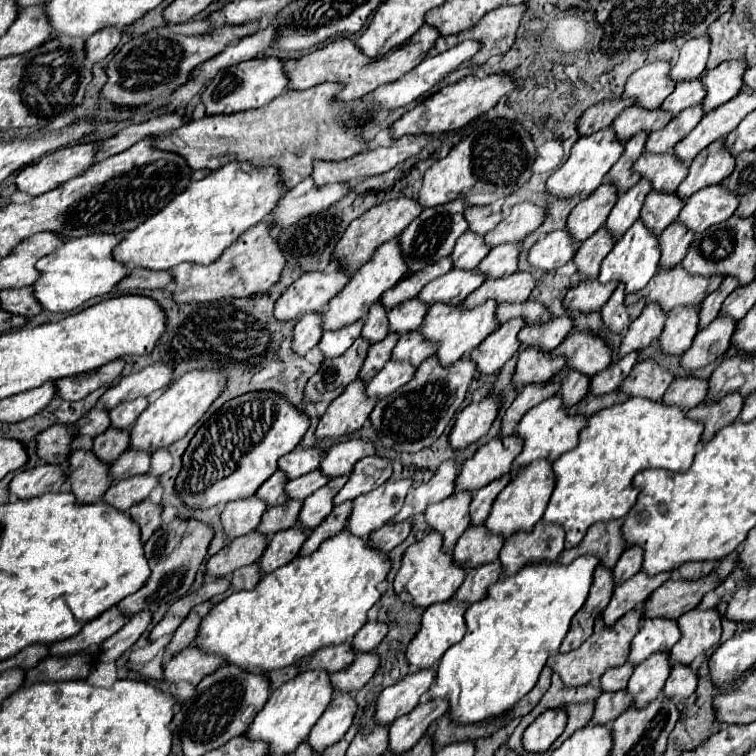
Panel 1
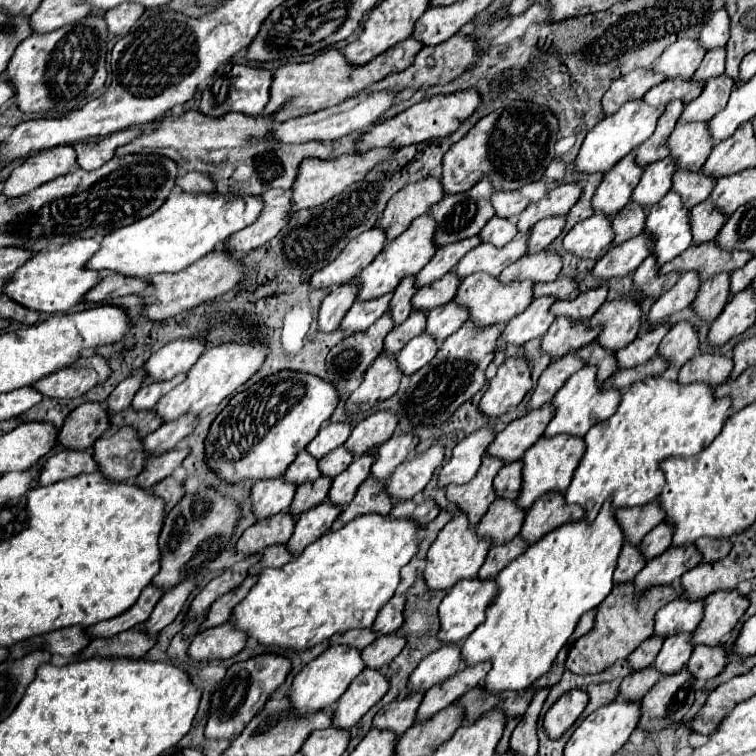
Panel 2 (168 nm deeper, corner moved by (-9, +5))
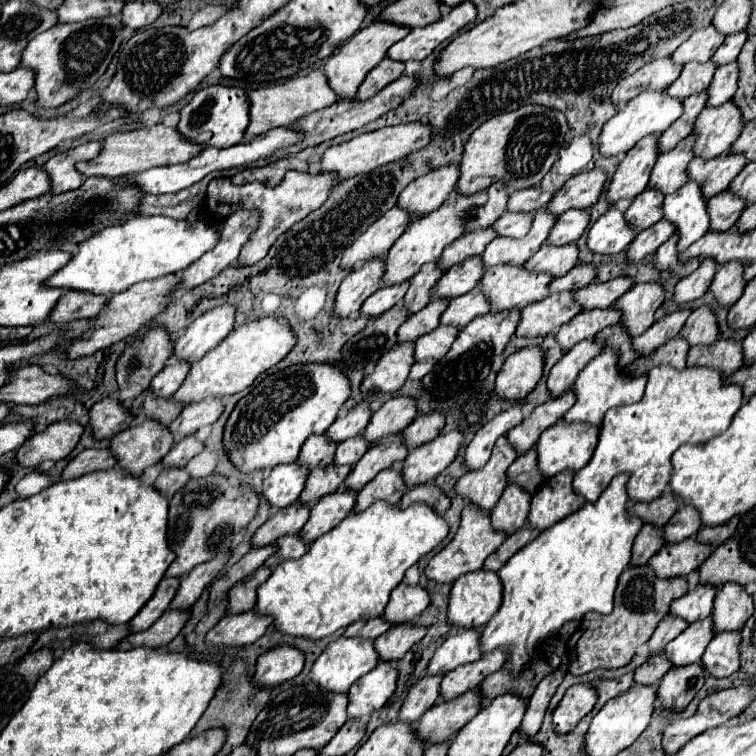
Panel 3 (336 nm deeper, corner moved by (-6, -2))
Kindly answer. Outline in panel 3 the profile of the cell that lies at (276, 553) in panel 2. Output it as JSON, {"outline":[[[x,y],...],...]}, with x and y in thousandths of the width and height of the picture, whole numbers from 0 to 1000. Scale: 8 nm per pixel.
{"outline":[[[392,706],[373,709],[368,714],[368,738],[370,741],[376,741],[376,738],[397,738],[405,728],[407,728],[407,720]]]}

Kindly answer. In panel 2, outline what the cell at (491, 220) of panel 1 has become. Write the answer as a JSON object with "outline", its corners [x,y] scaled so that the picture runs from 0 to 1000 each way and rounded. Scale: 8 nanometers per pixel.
{"outline":[[[660,253],[660,255],[649,258],[649,271],[655,276],[655,284],[665,287],[665,290],[676,290],[676,287],[687,284],[700,269],[702,266],[689,261],[687,253],[681,253],[681,255],[665,255],[665,253]]]}

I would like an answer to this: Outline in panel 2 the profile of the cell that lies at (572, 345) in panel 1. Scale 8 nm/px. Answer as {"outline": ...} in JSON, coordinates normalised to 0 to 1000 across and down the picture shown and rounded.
{"outline":[[[832,396],[798,401],[792,411],[776,425],[782,435],[795,433],[795,440],[790,443],[787,451],[806,467],[816,467],[819,462],[829,459],[840,448],[845,427],[848,427],[848,411]]]}

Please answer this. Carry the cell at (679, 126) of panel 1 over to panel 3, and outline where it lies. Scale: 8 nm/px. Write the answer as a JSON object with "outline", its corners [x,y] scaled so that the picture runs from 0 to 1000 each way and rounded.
{"outline":[[[968,82],[968,85],[958,85],[958,87],[950,87],[950,93],[944,95],[944,106],[937,116],[937,140],[952,140],[958,138],[963,130],[971,127],[976,116],[976,85]]]}

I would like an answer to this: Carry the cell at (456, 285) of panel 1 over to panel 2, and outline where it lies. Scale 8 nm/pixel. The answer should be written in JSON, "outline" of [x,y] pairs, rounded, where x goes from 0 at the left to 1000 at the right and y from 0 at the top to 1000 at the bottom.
{"outline":[[[697,308],[684,311],[679,319],[673,319],[668,327],[655,329],[649,321],[636,321],[628,329],[623,329],[604,351],[602,351],[602,361],[604,366],[620,366],[631,358],[647,361],[649,366],[660,366],[660,361],[673,353],[676,348],[681,348],[684,343],[689,343],[697,335]]]}

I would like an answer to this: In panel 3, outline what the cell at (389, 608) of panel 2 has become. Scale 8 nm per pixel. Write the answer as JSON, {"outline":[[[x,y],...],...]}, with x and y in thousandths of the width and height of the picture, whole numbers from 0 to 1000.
{"outline":[[[529,770],[519,786],[516,786],[516,796],[511,799],[508,807],[508,817],[516,825],[526,825],[526,823],[542,823],[548,815],[553,815],[563,802],[569,799],[569,788],[558,775],[542,775]]]}

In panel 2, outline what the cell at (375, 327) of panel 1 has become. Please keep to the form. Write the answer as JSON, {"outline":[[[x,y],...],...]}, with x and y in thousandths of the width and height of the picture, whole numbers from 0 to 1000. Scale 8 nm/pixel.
{"outline":[[[538,366],[533,369],[525,382],[520,385],[520,396],[515,401],[515,417],[525,430],[530,430],[536,425],[536,419],[541,419],[544,414],[544,393],[549,388],[549,380],[546,380],[546,366]]]}

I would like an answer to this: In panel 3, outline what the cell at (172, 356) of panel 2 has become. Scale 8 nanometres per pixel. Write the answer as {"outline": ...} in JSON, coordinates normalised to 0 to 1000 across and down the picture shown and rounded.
{"outline":[[[302,399],[272,410],[233,450],[230,471],[235,476],[249,476],[249,479],[265,476],[275,463],[288,458],[307,439],[310,418],[312,418],[312,405]]]}

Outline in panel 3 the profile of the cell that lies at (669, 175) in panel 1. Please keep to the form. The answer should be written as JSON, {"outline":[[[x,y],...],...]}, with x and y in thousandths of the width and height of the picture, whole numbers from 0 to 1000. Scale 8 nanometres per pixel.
{"outline":[[[968,132],[944,143],[931,140],[918,167],[918,175],[923,175],[918,204],[937,206],[939,212],[952,201],[963,201],[971,185],[979,180],[981,169],[984,169],[981,148]]]}

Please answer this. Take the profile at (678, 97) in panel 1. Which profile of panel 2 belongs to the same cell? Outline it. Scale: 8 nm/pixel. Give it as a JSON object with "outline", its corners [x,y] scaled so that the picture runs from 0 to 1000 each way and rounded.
{"outline":[[[943,65],[927,81],[925,91],[917,99],[917,107],[919,110],[935,110],[938,104],[956,99],[956,91],[959,91],[959,70],[956,70],[956,65]]]}

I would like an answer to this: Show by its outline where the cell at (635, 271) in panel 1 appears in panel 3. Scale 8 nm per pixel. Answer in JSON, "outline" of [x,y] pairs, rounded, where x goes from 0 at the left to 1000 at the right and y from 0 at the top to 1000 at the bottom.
{"outline":[[[913,238],[905,243],[905,249],[884,257],[878,265],[878,286],[894,296],[894,307],[899,310],[899,333],[929,315],[939,302],[939,286],[934,280],[937,265],[931,265],[931,254],[926,251],[926,243]]]}

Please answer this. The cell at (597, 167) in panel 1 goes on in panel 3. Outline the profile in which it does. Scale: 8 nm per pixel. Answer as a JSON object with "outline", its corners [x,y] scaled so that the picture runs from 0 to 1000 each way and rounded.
{"outline":[[[854,119],[839,127],[812,156],[799,164],[794,177],[794,204],[796,206],[817,206],[820,201],[831,201],[844,185],[857,177],[876,177],[897,153],[902,151],[902,132],[884,127],[878,119]]]}

